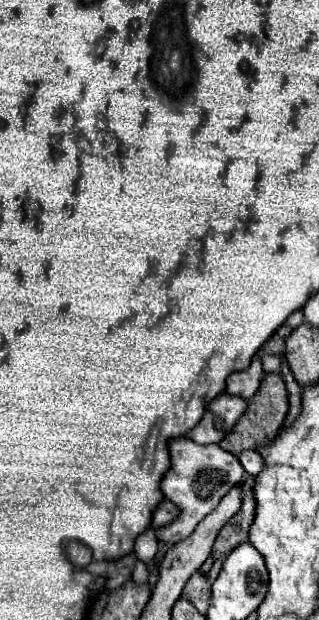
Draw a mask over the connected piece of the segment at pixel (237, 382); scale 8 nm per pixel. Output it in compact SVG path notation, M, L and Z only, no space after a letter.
M254 357L252 365L246 371L232 373L226 381L226 393L242 397L242 399L252 399L254 393L260 389L260 381L264 377L264 369L258 357Z

